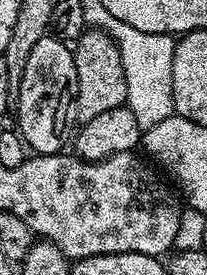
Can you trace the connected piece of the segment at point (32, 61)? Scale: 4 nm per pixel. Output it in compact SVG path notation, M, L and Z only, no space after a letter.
M47 34L46 36L40 38L36 42L36 46L32 47L31 54L28 55L28 62L25 63L25 69L23 78L20 83L20 106L16 109L16 116L18 116L18 124L16 123L17 131L20 133L23 140L26 141L26 147L31 153L34 154L58 154L63 151L62 148L67 147L68 136L66 140L66 127L69 126L70 120L72 124L72 113L74 110L74 99L76 98L76 62L74 61L74 54L71 48L71 45L67 41L58 39L57 36L53 34Z

